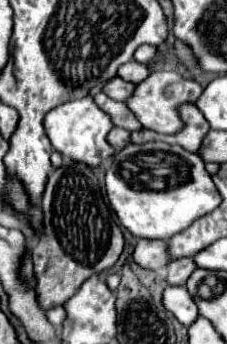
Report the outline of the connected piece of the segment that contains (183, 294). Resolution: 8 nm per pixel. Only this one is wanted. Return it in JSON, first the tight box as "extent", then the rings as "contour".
{"extent":[162,286,198,326],"contour":[[[168,286],[162,296],[162,306],[184,326],[190,326],[198,318],[198,308],[184,286]]]}

